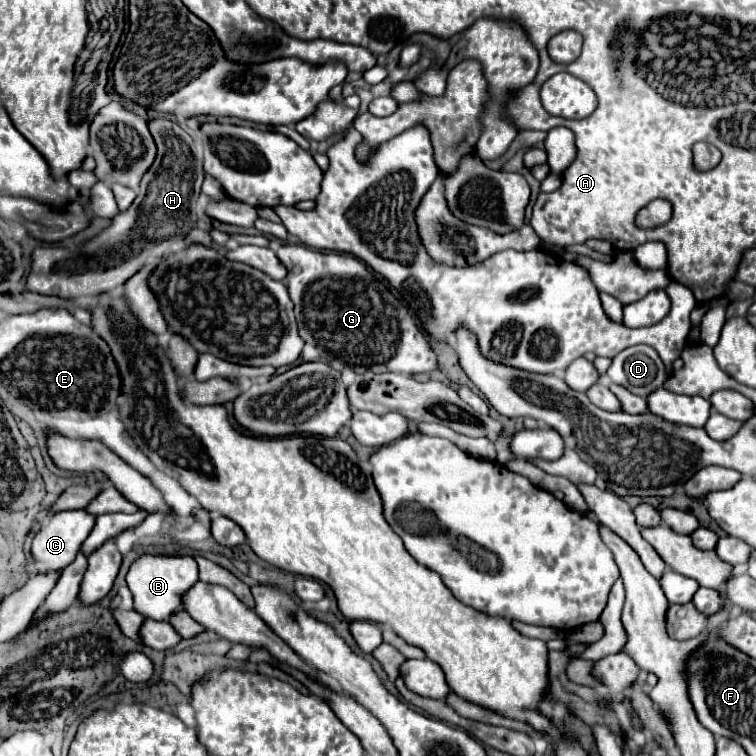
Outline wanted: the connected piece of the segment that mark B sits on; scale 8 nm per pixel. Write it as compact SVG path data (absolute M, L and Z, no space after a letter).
M142 555L126 575L126 583L134 595L134 609L146 619L166 621L184 609L184 593L198 583L198 565L192 557L154 557Z

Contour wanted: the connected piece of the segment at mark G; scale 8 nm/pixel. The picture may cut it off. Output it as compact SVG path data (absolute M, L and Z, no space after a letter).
M282 245L276 255L288 269L286 283L290 299L294 301L300 337L308 345L314 345L328 363L338 361L356 373L394 371L414 375L436 369L436 355L428 345L428 335L418 327L418 321L410 315L406 303L402 303L382 281L372 277L372 269L366 263L348 253L322 253L306 245Z

